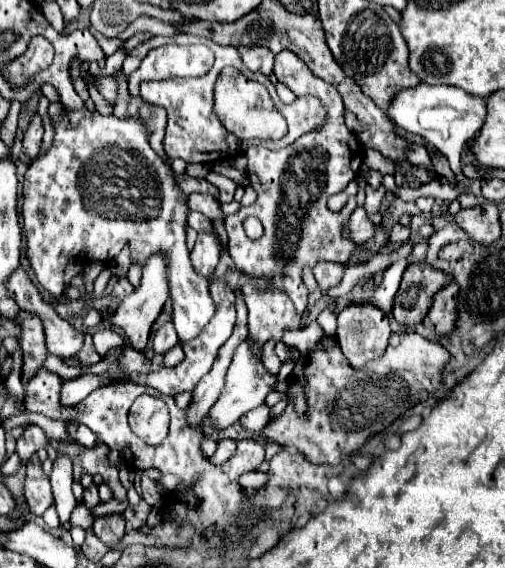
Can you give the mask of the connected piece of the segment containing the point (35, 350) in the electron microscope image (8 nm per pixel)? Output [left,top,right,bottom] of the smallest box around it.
[17,312,47,384]

